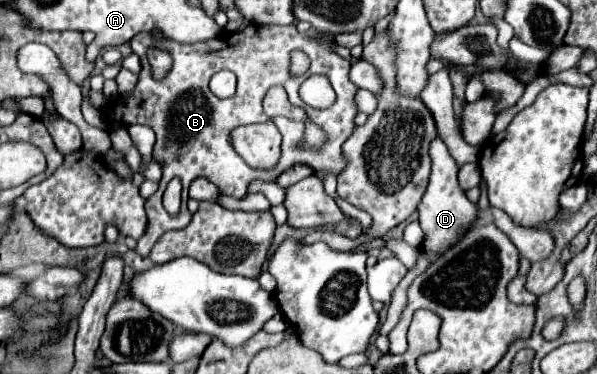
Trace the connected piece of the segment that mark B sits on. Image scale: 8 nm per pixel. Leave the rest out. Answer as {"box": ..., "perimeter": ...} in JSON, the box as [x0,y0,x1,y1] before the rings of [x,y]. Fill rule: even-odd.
{"box":[103,24,359,256],"perimeter":[[[249,24],[241,32],[223,32],[217,38],[211,38],[205,42],[195,42],[195,44],[180,44],[171,38],[157,40],[153,32],[139,32],[139,34],[135,34],[135,38],[131,38],[129,44],[131,44],[131,50],[141,58],[139,80],[131,92],[127,92],[125,96],[119,96],[115,102],[111,102],[107,106],[107,110],[103,112],[103,116],[109,124],[117,124],[117,114],[123,114],[121,116],[123,124],[127,124],[127,126],[129,124],[147,124],[157,134],[157,142],[153,146],[153,156],[163,168],[163,178],[159,182],[159,190],[145,204],[149,226],[147,226],[147,234],[143,234],[143,238],[139,238],[137,248],[135,248],[141,256],[149,256],[151,248],[159,240],[159,234],[163,236],[169,230],[185,228],[191,222],[191,212],[187,210],[185,202],[187,202],[189,184],[195,178],[207,178],[225,196],[245,198],[247,186],[251,184],[251,180],[261,178],[261,180],[273,182],[279,172],[283,172],[295,164],[311,166],[315,170],[317,178],[323,178],[327,172],[331,172],[333,176],[339,176],[343,172],[347,162],[343,158],[341,144],[355,130],[355,122],[353,122],[357,116],[355,94],[359,88],[349,80],[351,60],[341,58],[333,50],[337,44],[335,44],[335,36],[331,32],[323,32],[323,36],[319,40],[315,40],[311,36],[297,32],[295,24],[289,24],[289,26]],[[149,46],[159,46],[173,54],[175,64],[173,64],[171,72],[167,74],[167,78],[161,82],[151,78],[151,66],[149,66],[149,60],[145,54]],[[293,50],[305,52],[311,60],[311,66],[303,76],[293,76],[289,72]],[[219,70],[231,70],[237,76],[237,92],[235,92],[235,96],[225,98],[225,100],[217,98],[209,90],[209,78]],[[311,74],[327,74],[329,76],[329,80],[337,92],[337,100],[331,108],[317,110],[317,108],[307,106],[299,98],[299,86]],[[277,84],[287,90],[293,104],[297,104],[305,110],[309,120],[315,120],[315,124],[319,124],[329,134],[329,140],[327,140],[323,152],[299,152],[295,148],[295,140],[301,140],[301,136],[303,136],[303,128],[305,128],[303,122],[293,122],[289,118],[275,116],[271,120],[283,134],[283,156],[279,158],[277,166],[273,166],[269,170],[255,170],[233,150],[233,146],[229,144],[229,132],[241,124],[267,122],[269,118],[263,112],[261,100],[263,100],[265,92]],[[173,178],[179,178],[183,184],[183,204],[181,204],[179,214],[175,214],[175,216],[167,214],[167,210],[161,204],[161,196],[163,196],[169,180],[173,180]]]}

